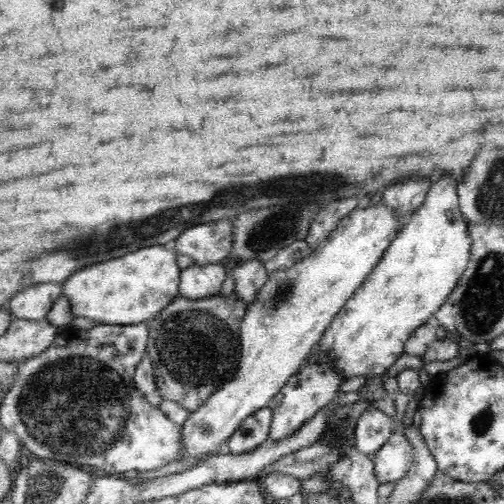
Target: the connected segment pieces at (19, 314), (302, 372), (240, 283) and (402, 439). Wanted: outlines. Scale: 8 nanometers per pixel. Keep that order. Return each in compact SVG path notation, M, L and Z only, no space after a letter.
M40 284L16 294L6 308L14 314L14 318L38 322L38 320L46 320L46 314L50 312L58 296L64 296L62 284Z
M314 348L310 358L306 360L306 364L300 366L300 370L286 382L286 386L274 398L274 402L278 406L274 408L274 420L272 420L272 428L270 428L270 436L268 438L272 442L282 442L282 440L294 436L298 432L298 428L302 428L306 422L310 422L320 410L330 406L336 396L340 396L340 386L344 382L346 380L340 378L328 364L320 362L318 350Z
M248 260L248 262L240 262L234 270L232 276L236 280L236 294L246 302L254 302L254 298L258 296L258 290L266 284L270 272L266 270L262 260Z
M394 432L394 436L372 456L372 462L380 484L398 484L414 466L414 450L402 432Z

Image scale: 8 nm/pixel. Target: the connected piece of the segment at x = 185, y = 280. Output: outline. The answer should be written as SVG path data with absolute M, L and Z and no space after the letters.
M208 264L208 266L190 266L182 270L182 282L180 282L180 296L190 300L202 300L212 298L220 294L220 288L226 280L226 268L220 264Z

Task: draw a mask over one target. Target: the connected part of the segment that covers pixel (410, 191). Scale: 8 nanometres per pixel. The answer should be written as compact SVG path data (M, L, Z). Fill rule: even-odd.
M426 178L396 182L396 184L392 184L384 190L384 200L382 202L386 202L386 206L398 210L398 214L408 216L410 212L418 210L426 202L432 186L434 184Z

